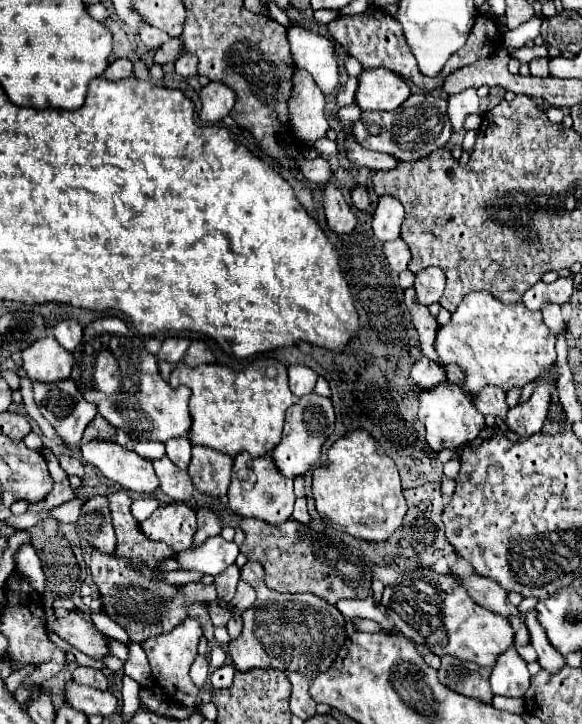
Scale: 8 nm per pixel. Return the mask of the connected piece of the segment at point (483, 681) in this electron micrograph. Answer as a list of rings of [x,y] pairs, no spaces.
[[[442,656],[442,664],[438,668],[438,678],[446,688],[450,688],[454,692],[478,698],[486,704],[492,702],[494,694],[488,684],[490,668],[476,666],[472,662],[464,662],[454,656]]]

